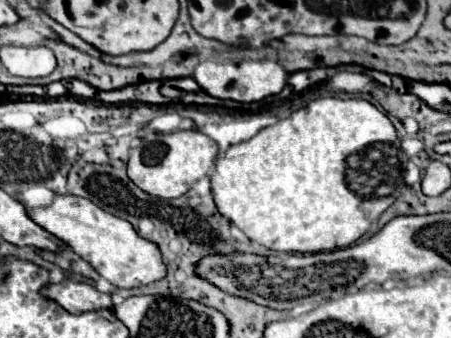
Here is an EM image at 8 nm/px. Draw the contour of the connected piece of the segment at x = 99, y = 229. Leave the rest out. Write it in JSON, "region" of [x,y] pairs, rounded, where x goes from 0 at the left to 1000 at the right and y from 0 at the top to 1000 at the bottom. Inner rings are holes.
{"region":[[[129,577],[115,607],[98,618],[62,618],[62,636],[106,689],[151,719],[164,749],[191,766],[257,855],[297,855],[346,837],[368,820],[368,778],[359,766],[355,731],[341,713],[310,701],[279,648],[231,624],[200,589]]]}

